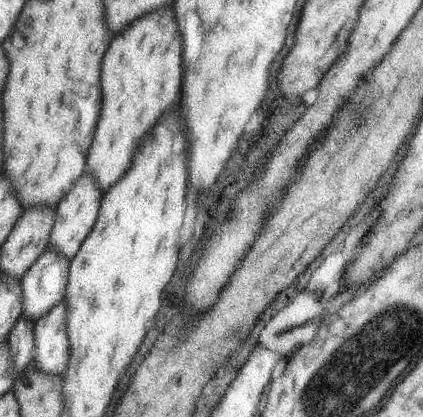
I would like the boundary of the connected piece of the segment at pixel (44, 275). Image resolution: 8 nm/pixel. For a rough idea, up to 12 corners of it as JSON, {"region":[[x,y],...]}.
{"region":[[46,248],[20,277],[21,314],[64,297],[70,260]]}

